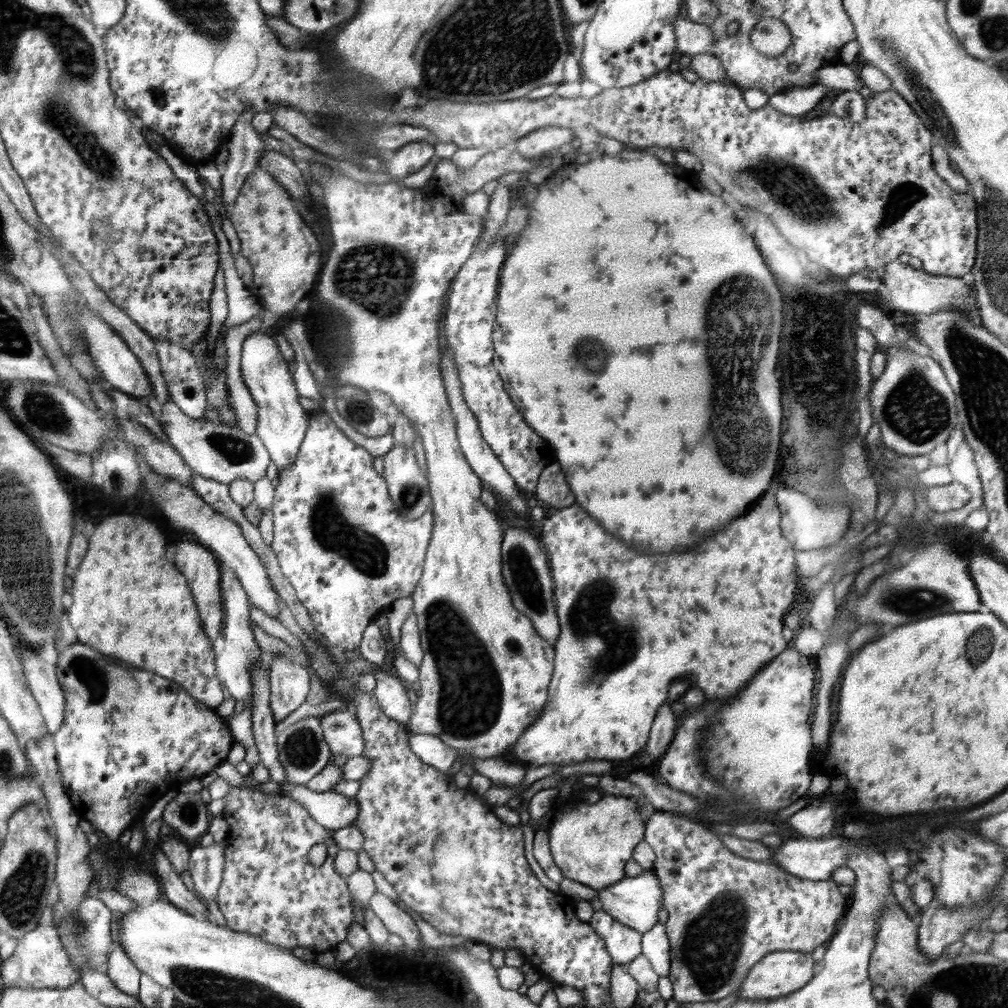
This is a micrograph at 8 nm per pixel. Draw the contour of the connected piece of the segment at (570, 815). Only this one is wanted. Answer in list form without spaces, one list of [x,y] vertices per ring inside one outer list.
[[[602,793],[598,803],[586,806],[588,812],[582,812],[582,818],[574,820],[574,800],[564,802],[559,809],[561,813],[548,827],[548,841],[554,864],[562,871],[562,874],[574,882],[580,882],[588,888],[602,890],[625,877],[624,867],[628,860],[632,859],[632,853],[638,843],[644,841],[644,827],[642,816],[638,812],[638,806],[630,798],[607,795]]]

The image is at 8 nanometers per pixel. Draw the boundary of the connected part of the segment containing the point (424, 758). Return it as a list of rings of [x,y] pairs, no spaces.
[[[411,733],[409,747],[422,762],[450,776],[450,767],[456,762],[458,753],[454,748],[445,745],[440,738],[434,735]]]

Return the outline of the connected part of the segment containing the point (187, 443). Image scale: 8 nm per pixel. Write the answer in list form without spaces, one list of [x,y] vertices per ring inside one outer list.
[[[170,396],[158,407],[157,420],[166,432],[168,443],[180,453],[193,472],[220,484],[230,484],[238,479],[246,479],[253,484],[259,478],[266,477],[271,454],[257,435],[248,435],[236,426],[214,423],[206,417],[193,419],[184,414]]]

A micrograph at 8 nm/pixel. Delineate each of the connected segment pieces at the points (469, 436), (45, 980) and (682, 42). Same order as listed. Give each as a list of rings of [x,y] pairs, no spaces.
[[[450,349],[444,350],[440,362],[440,371],[442,372],[442,381],[444,381],[445,391],[449,400],[449,405],[452,414],[455,416],[457,428],[457,440],[460,450],[464,453],[465,459],[472,467],[472,470],[479,476],[482,483],[488,483],[495,490],[495,494],[501,504],[506,505],[514,515],[527,517],[530,509],[527,506],[527,501],[524,500],[520,489],[516,486],[514,479],[510,473],[504,468],[504,465],[498,460],[498,457],[492,452],[490,446],[484,442],[476,415],[471,411],[471,408],[466,404],[464,395],[461,389],[460,380],[458,380],[458,372],[456,372],[456,364],[454,364],[453,352]]]
[[[53,919],[48,920],[48,923],[42,928],[28,932],[24,936],[24,940],[20,940],[14,956],[20,962],[19,976],[29,986],[62,990],[79,981],[79,972],[71,964],[68,953],[60,942],[59,930],[56,928]]]
[[[685,14],[677,15],[674,23],[677,49],[686,55],[710,53],[715,38],[709,25],[692,22]]]

